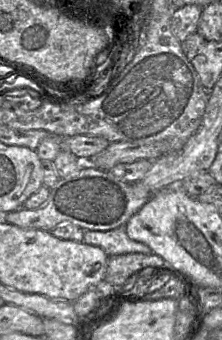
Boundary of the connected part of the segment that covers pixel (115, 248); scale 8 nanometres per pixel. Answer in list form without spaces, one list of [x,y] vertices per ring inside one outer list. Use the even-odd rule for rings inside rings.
[[[125,226],[109,231],[86,230],[82,242],[101,248],[108,256],[129,253],[153,254],[147,245],[130,239]]]

